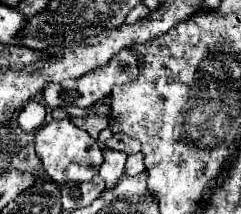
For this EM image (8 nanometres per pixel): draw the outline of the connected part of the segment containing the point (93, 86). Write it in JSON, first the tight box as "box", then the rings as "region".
{"box":[42,50,138,108],"region":[[[122,50],[116,54],[106,66],[92,70],[78,80],[66,80],[62,84],[48,84],[42,90],[42,96],[50,108],[60,106],[60,92],[76,92],[72,94],[72,102],[80,108],[88,108],[100,98],[108,96],[116,84],[126,84],[138,74],[138,60],[130,50]]]}

